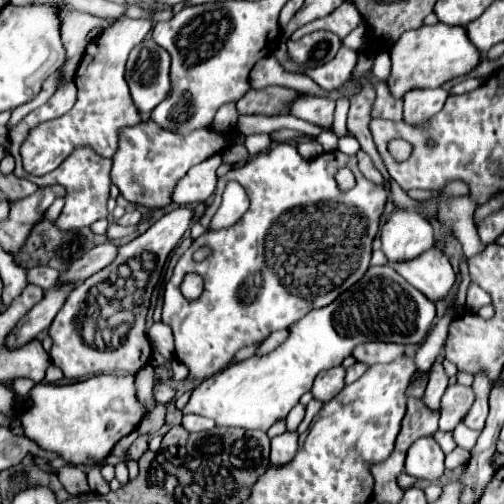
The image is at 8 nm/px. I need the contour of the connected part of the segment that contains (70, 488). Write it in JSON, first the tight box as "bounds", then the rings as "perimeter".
{"bounds":[58,466,90,496],"perimeter":[[[62,466],[58,470],[58,478],[62,482],[62,486],[66,488],[68,494],[72,496],[80,496],[80,494],[88,494],[90,492],[90,486],[88,486],[88,480],[86,480],[86,472],[80,468],[80,466]]]}

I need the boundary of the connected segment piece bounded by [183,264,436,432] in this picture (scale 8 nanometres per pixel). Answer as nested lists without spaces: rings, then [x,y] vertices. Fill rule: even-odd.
[[[370,266],[362,280],[342,292],[332,304],[300,318],[288,330],[288,338],[268,356],[252,356],[206,378],[184,406],[183,415],[200,414],[212,418],[216,426],[266,432],[272,424],[288,416],[300,396],[312,388],[318,372],[340,366],[356,344],[374,340],[420,344],[432,328],[434,316],[434,302],[398,276],[392,266]]]

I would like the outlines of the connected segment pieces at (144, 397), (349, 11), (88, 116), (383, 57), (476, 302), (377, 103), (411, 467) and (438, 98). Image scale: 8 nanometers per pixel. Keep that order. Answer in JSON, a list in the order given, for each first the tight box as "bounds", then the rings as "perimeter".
[{"bounds":[136,364,156,412],"perimeter":[[[149,364],[144,366],[136,374],[136,389],[138,398],[145,406],[148,406],[148,412],[152,412],[152,408],[156,406],[156,400],[153,397],[152,388],[154,386],[154,369]]]},{"bounds":[290,2,362,40],"perimeter":[[[344,2],[340,8],[336,8],[332,14],[328,14],[326,18],[320,18],[320,20],[314,20],[302,28],[298,28],[290,38],[292,40],[300,40],[306,32],[314,32],[314,30],[330,30],[334,34],[338,34],[340,38],[344,38],[346,34],[352,32],[354,26],[358,26],[362,22],[362,16],[360,12],[356,10],[356,6]]]},{"bounds":[20,16,152,176],"perimeter":[[[122,16],[110,30],[106,30],[100,38],[88,44],[74,78],[78,88],[78,100],[74,108],[66,116],[42,122],[36,128],[32,128],[20,148],[22,164],[28,174],[44,176],[56,170],[76,148],[90,148],[104,158],[114,156],[118,148],[118,128],[132,126],[142,120],[138,108],[132,102],[128,82],[124,80],[124,68],[130,50],[138,46],[150,30],[152,22]]]},{"bounds":[372,51,390,81],"perimeter":[[[381,51],[376,55],[372,67],[373,75],[379,80],[386,81],[390,76],[390,56],[387,51]]]},{"bounds":[466,284,490,312],"perimeter":[[[470,284],[468,288],[468,294],[466,294],[466,308],[472,310],[472,312],[478,312],[482,306],[490,304],[490,294],[486,290],[482,290],[478,284]]]},{"bounds":[370,82,402,122],"perimeter":[[[382,82],[376,84],[376,100],[374,100],[370,118],[384,118],[384,120],[392,120],[392,122],[402,120],[402,100],[392,98],[388,88],[384,88]]]},{"bounds":[406,436,444,480],"perimeter":[[[432,436],[418,438],[406,456],[406,472],[418,480],[438,480],[444,474],[444,452]]]},{"bounds":[404,88,448,126],"perimeter":[[[442,88],[434,90],[410,90],[404,96],[404,122],[410,126],[426,124],[434,114],[438,114],[448,98]]]}]

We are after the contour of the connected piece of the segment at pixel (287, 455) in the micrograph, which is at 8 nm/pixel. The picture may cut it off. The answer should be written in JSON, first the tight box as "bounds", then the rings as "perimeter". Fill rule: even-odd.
{"bounds":[270,432,298,468],"perimeter":[[[286,432],[282,436],[272,438],[272,452],[270,452],[270,466],[280,468],[286,466],[294,460],[298,452],[298,434],[296,432]]]}

